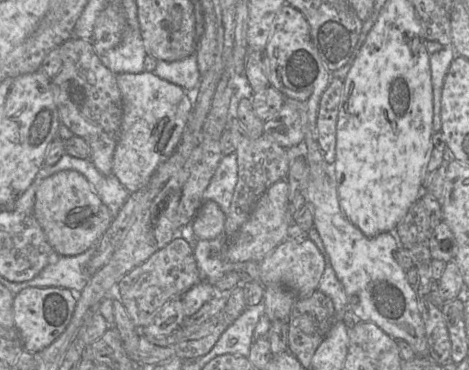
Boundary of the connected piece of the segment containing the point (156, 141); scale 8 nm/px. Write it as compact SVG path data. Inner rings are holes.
M154 72L116 74L123 103L123 116L113 156L113 173L130 193L147 185L157 167L179 144L193 98L182 87L158 77Z

